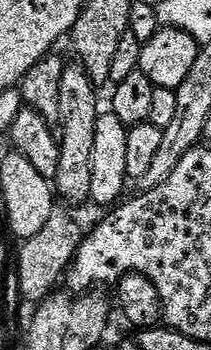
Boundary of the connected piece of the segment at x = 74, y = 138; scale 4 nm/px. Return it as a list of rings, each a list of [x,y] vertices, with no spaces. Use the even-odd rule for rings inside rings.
[[[77,61],[67,62],[64,77],[60,80],[60,169],[52,180],[57,194],[67,199],[65,202],[82,203],[90,199],[92,189],[92,141],[96,141],[96,121],[100,114],[96,84],[90,80],[84,65]]]

